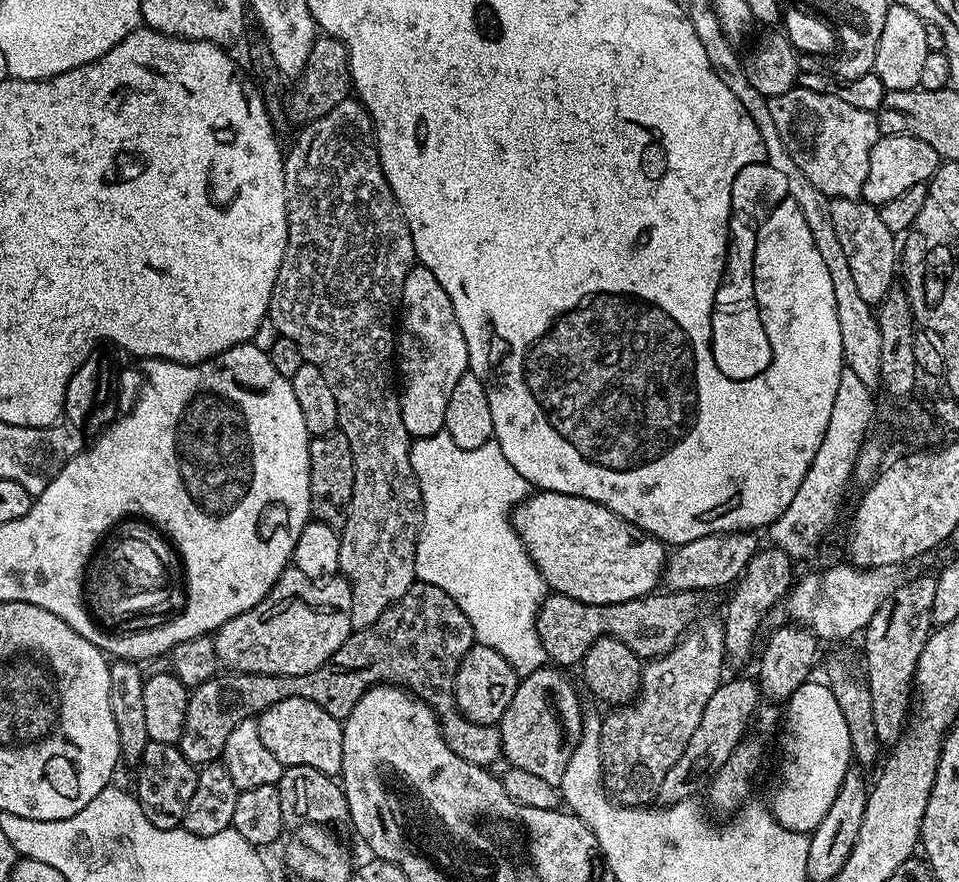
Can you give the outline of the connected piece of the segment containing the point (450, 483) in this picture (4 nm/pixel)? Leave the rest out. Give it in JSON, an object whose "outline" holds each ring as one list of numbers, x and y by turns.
{"outline":[[441,430,433,436,413,439,411,446,410,462,420,487,422,509,416,533,416,580,438,586,446,594,464,592,461,610,472,612,472,616,508,616,508,620,516,620,516,648,532,648,533,672,545,667,546,653,537,640,538,613,546,599,546,585,506,512,504,516,504,504,519,501,529,491,528,481,506,462,506,454,494,442,478,446,478,450,462,450,462,446,454,446,448,432]]}

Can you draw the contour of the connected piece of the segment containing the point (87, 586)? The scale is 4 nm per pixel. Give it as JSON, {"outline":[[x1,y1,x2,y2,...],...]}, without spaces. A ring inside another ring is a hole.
{"outline":[[137,510,117,516,106,530,102,530,102,534,106,536,106,558,98,560,94,568,86,568,86,580,78,586,78,602,80,612,84,612,84,620,88,620,100,636,133,640,145,632,168,627,168,623,183,618,188,612,188,604,193,600,192,572,184,549,180,548,172,532,163,528,160,520]]}

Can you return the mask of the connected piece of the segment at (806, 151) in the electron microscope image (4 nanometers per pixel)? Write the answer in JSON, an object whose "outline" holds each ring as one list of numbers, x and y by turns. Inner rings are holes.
{"outline":[[799,86,771,97,768,106,786,154,794,158,798,170,818,186,820,193,838,200,857,199,866,178,870,150,878,139,875,115,842,102,842,98]]}

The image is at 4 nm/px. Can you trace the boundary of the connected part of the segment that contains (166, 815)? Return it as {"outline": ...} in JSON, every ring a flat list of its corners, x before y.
{"outline":[[149,740,140,759,138,771,140,777,136,780,134,795,139,800,149,822,159,828,181,827,186,806,190,806,190,798,194,798,194,786,198,775,197,765,190,763,180,753,177,745]]}

